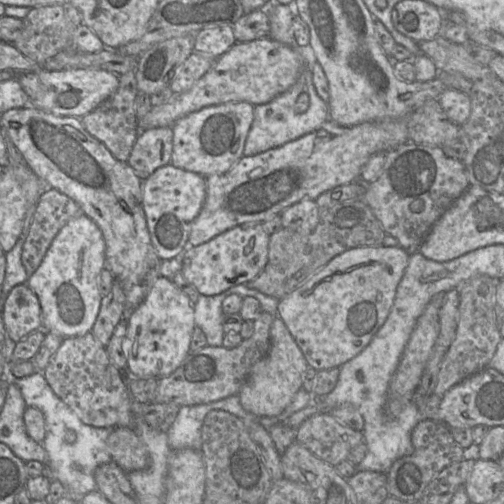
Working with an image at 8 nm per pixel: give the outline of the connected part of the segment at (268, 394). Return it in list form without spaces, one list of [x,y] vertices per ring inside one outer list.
[[[274,316],[270,327],[270,348],[267,355],[256,362],[238,392],[242,407],[260,417],[281,414],[302,388],[303,374],[309,367],[302,351],[296,344],[284,322]]]

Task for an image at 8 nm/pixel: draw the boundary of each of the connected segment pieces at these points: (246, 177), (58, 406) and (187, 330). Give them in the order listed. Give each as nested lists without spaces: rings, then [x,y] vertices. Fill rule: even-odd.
[[[408,117],[365,122],[351,127],[326,121],[318,130],[283,146],[254,156],[243,156],[224,174],[206,177],[206,197],[200,213],[193,221],[188,247],[208,242],[215,236],[246,223],[263,223],[280,215],[283,210],[302,200],[315,200],[322,193],[337,186],[360,180],[360,173],[368,159],[377,152],[387,152],[408,142]]]
[[[35,372],[29,376],[12,379],[12,381],[20,389],[26,407],[35,407],[43,413],[46,424],[46,435],[42,444],[48,454],[48,465],[55,479],[63,485],[65,496],[81,503],[87,493],[97,490],[97,484],[94,478],[95,469],[102,464],[113,462],[108,451],[107,440],[115,428],[94,427],[85,424],[54,393],[47,383],[43,372]],[[68,430],[73,430],[76,433],[76,440],[73,443],[67,443],[65,440],[65,435]]]
[[[163,276],[154,281],[145,299],[124,317],[127,321],[125,337],[127,369],[135,378],[161,379],[171,375],[190,352],[190,341],[195,325],[194,305],[172,282]]]

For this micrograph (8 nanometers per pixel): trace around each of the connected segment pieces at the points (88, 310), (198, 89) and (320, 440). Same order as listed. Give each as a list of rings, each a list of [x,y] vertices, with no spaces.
[[[84,213],[69,220],[52,240],[39,267],[25,282],[39,300],[41,329],[62,338],[91,332],[102,300],[98,277],[105,266],[105,241],[97,224]]]
[[[270,37],[250,42],[236,42],[228,51],[217,58],[210,70],[193,87],[174,96],[160,106],[153,106],[142,119],[138,119],[139,132],[158,127],[171,127],[180,118],[205,107],[229,102],[248,102],[253,106],[266,104],[291,88],[303,73],[305,63],[299,53]]]
[[[317,413],[298,427],[296,441],[321,460],[336,466],[348,461],[351,449],[364,438],[361,431],[345,426],[330,413]]]

